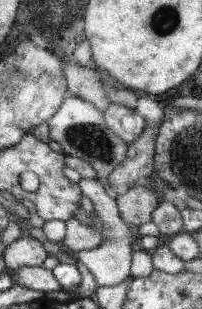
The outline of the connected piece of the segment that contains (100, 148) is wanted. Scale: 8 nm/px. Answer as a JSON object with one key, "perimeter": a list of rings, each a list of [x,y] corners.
{"perimeter":[[[71,94],[70,98],[62,101],[61,108],[46,123],[52,140],[62,146],[65,155],[88,162],[97,173],[96,180],[103,186],[106,182],[108,184],[110,173],[122,163],[129,145],[106,124],[104,112],[98,112],[90,102]]]}

